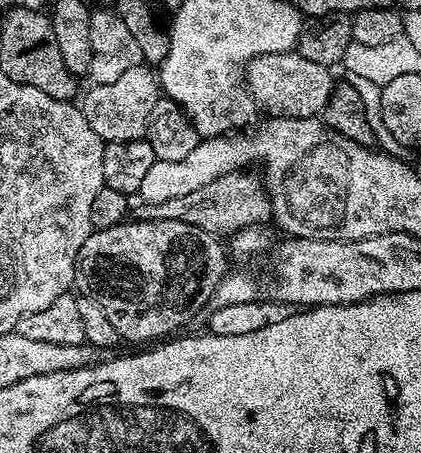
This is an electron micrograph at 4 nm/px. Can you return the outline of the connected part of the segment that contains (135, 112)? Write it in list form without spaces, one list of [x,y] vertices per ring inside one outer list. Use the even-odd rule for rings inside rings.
[[[146,63],[129,67],[114,83],[104,85],[95,83],[87,94],[81,97],[81,108],[89,127],[105,143],[108,141],[141,141],[146,138],[149,127],[149,115],[153,112],[153,103],[161,96],[159,78],[156,70]]]

